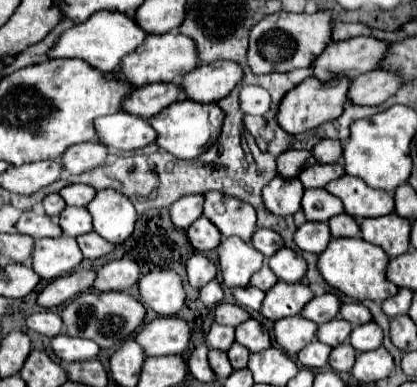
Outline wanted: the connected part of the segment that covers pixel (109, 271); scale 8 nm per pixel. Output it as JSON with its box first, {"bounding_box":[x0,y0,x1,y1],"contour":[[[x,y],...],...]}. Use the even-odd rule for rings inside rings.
{"bounding_box":[94,259,140,291],"contour":[[[130,259],[110,261],[96,271],[94,289],[98,291],[126,291],[140,279],[140,269]]]}

